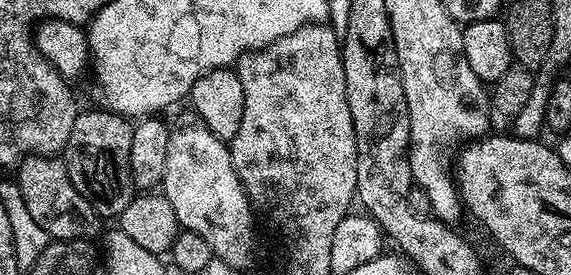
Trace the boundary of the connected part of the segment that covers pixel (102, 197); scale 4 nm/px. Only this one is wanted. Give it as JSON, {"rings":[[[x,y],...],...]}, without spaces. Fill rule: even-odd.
{"rings":[[[104,108],[78,112],[71,137],[63,152],[65,166],[69,169],[71,183],[93,204],[93,209],[102,218],[120,218],[123,207],[135,196],[133,172],[131,171],[130,118],[106,111]]]}

